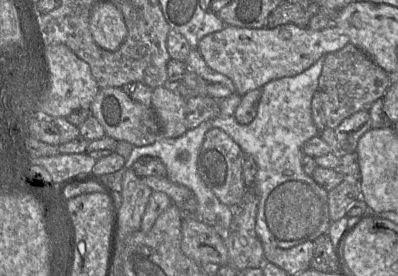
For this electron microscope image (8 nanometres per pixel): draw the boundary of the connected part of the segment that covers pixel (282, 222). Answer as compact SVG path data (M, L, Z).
M326 55L320 57L313 65L302 73L272 80L261 87L262 94L257 115L249 124L243 125L234 117L236 108L241 102L241 96L232 93L219 100L220 115L212 120L211 128L219 128L226 132L242 149L244 154L254 158L257 164L255 176L256 191L259 196L255 229L262 245L288 249L306 241L315 241L322 234L327 234L331 225L328 208L328 191L318 185L312 176L307 175L302 168L303 144L312 137L319 135L312 118L312 98L318 90L318 80Z

